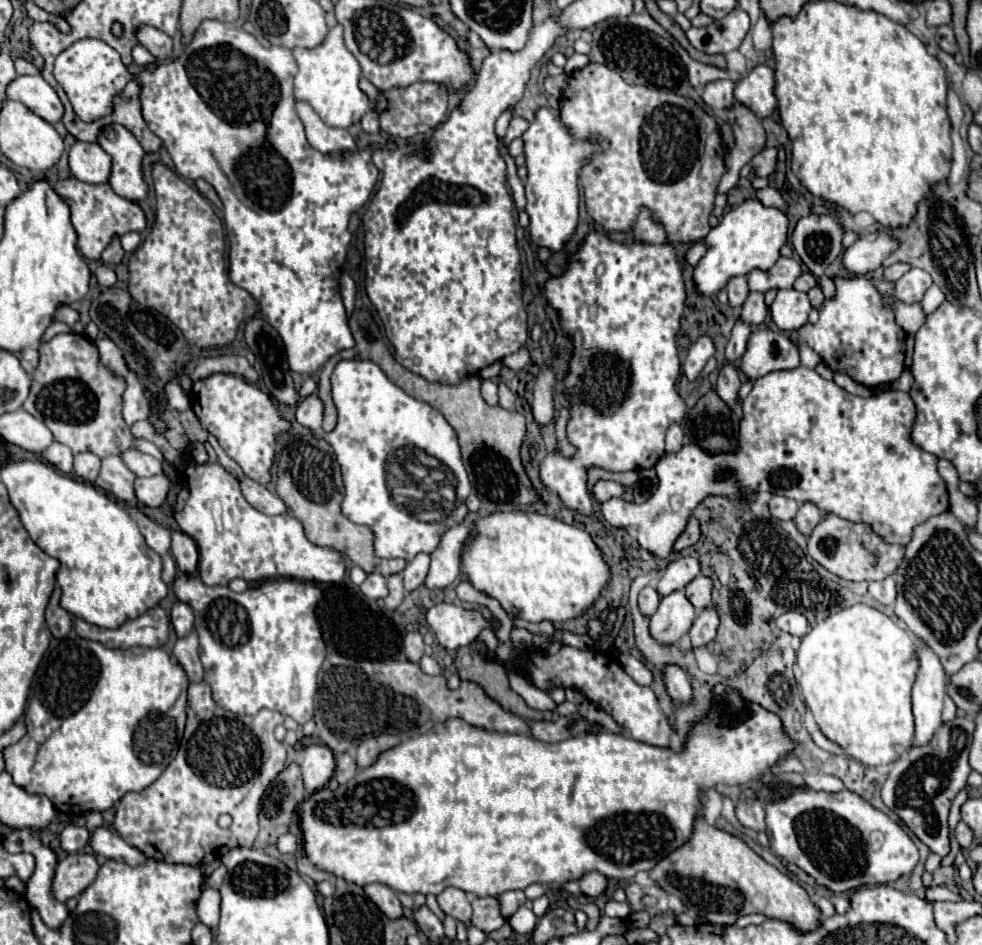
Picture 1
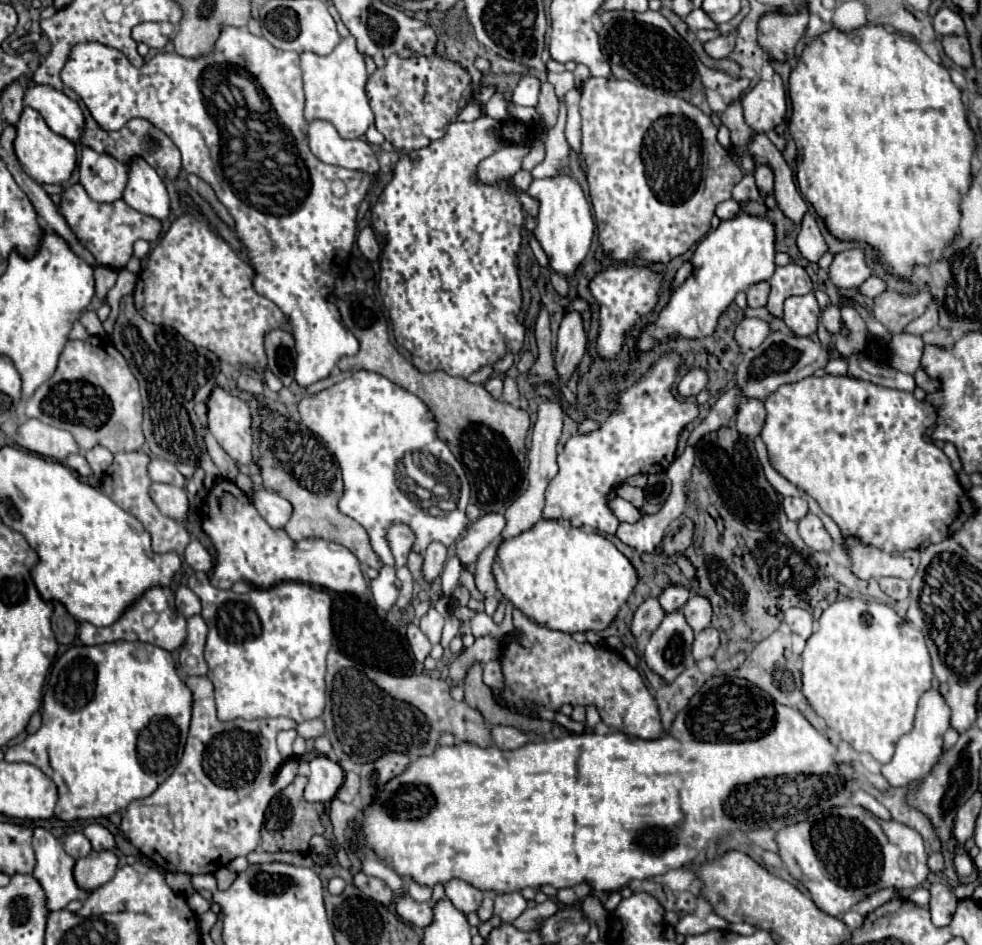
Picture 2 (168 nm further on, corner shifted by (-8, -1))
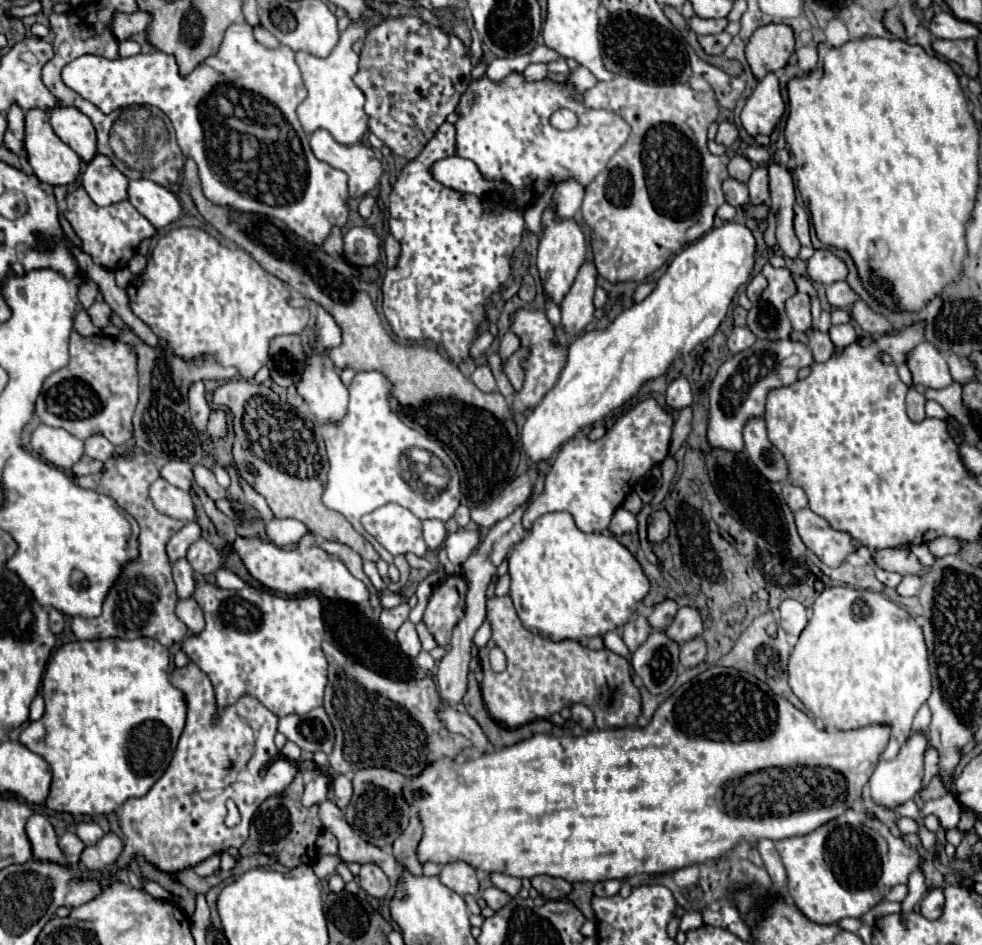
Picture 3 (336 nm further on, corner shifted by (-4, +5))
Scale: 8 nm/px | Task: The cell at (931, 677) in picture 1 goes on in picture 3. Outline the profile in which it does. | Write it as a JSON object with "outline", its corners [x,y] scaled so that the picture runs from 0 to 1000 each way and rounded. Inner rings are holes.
{"outline":[[[931,775],[923,781],[923,785],[919,787],[919,792],[910,804],[896,804],[894,806],[894,811],[890,813],[888,823],[886,823],[886,840],[888,840],[890,849],[904,853],[904,855],[912,855],[914,851],[933,842],[933,838],[939,834],[941,798],[943,798],[945,789],[947,789],[945,777],[943,775]]]}

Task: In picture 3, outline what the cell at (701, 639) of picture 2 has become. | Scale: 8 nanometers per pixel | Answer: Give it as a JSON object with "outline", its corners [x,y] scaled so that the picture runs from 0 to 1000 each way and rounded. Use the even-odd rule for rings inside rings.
{"outline":[[[709,673],[701,679],[695,681],[692,686],[692,701],[699,705],[699,707],[705,707],[709,703],[713,703],[719,694],[719,679],[715,673]]]}

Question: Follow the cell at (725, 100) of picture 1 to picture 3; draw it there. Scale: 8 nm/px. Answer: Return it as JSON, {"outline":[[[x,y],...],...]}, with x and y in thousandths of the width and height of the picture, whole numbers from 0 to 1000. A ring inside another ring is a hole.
{"outline":[[[735,127],[731,131],[731,142],[729,142],[729,150],[737,152],[737,154],[745,154],[752,148],[752,133],[743,127]]]}

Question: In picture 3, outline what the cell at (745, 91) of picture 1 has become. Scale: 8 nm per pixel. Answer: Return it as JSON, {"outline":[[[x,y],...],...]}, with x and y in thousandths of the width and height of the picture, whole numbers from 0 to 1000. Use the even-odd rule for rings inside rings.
{"outline":[[[780,78],[766,99],[760,104],[756,116],[756,133],[764,144],[786,142],[790,129],[798,121],[798,106],[794,102],[794,91],[790,78]]]}

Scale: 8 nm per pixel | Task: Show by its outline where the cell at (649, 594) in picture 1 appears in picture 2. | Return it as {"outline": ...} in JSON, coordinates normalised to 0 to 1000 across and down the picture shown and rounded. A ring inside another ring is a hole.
{"outline":[[[662,633],[658,635],[648,648],[646,648],[646,656],[644,656],[644,673],[648,677],[660,677],[662,671],[672,662],[672,658],[676,656],[676,646],[670,639],[670,633]]]}

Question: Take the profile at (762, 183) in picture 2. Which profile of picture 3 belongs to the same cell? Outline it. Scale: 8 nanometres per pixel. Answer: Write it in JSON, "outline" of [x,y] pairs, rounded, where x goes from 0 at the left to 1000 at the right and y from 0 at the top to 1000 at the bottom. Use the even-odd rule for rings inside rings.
{"outline":[[[774,174],[768,178],[764,190],[762,190],[762,201],[764,201],[764,214],[766,216],[780,216],[784,205],[782,205],[782,180],[780,174]]]}

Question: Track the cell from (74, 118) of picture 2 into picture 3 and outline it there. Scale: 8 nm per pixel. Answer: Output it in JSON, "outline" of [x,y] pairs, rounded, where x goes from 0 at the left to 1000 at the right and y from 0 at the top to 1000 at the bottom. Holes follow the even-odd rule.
{"outline":[[[57,110],[47,116],[53,138],[86,169],[94,169],[98,163],[98,140],[88,121],[75,112]]]}

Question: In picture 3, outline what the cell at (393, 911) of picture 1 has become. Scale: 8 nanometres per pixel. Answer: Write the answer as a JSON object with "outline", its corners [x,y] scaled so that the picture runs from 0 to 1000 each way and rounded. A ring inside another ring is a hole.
{"outline":[[[371,914],[369,916],[369,921],[365,925],[365,933],[381,950],[391,950],[397,944],[397,931],[381,914]]]}

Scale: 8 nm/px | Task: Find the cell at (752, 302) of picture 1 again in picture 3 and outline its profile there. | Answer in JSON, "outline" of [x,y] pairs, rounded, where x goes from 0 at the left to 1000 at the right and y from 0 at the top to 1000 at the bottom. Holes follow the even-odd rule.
{"outline":[[[747,345],[747,349],[741,356],[741,368],[743,372],[756,372],[758,368],[764,368],[770,362],[770,356],[764,351],[762,345]]]}

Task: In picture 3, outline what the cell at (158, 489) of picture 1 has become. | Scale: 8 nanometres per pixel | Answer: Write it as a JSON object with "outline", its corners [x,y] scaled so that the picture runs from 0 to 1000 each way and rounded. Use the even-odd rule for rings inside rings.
{"outline":[[[161,506],[153,514],[153,527],[155,527],[159,540],[173,548],[179,548],[185,552],[196,552],[200,548],[193,523],[189,519],[183,519],[179,514],[171,512],[167,506]]]}

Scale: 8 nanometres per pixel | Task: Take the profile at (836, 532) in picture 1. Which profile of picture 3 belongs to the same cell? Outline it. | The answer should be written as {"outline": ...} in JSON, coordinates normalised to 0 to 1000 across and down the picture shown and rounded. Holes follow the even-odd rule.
{"outline":[[[896,580],[896,582],[890,582],[888,588],[890,588],[892,599],[896,599],[904,605],[914,605],[919,610],[923,610],[923,607],[939,610],[943,605],[943,601],[937,599],[933,588],[921,580]]]}

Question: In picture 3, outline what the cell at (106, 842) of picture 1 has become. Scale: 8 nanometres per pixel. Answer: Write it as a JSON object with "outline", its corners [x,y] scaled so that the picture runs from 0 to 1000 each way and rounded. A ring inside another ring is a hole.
{"outline":[[[81,870],[77,883],[79,883],[79,887],[81,887],[88,895],[94,895],[94,893],[98,893],[98,891],[106,885],[106,878],[104,878],[98,870]]]}

